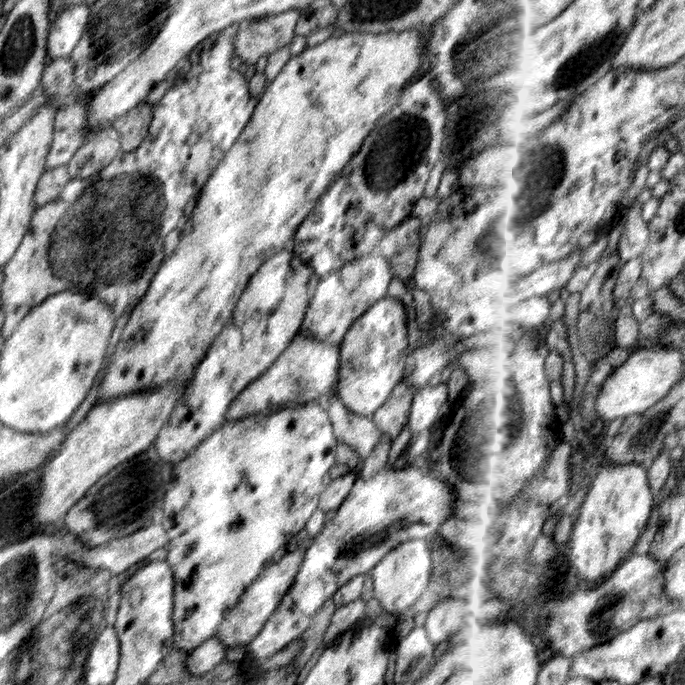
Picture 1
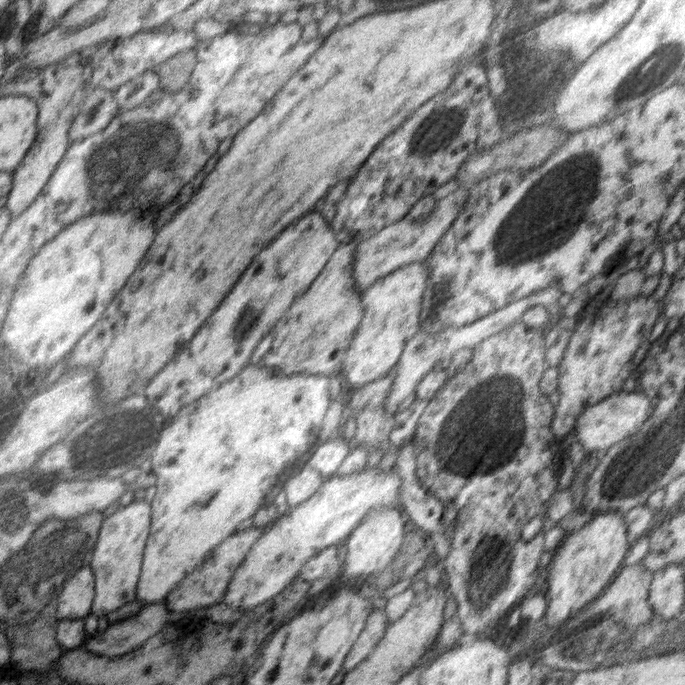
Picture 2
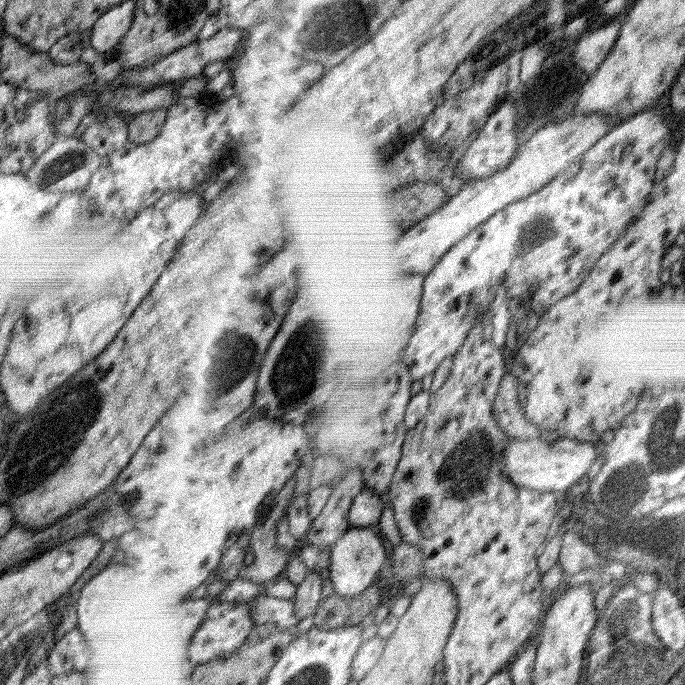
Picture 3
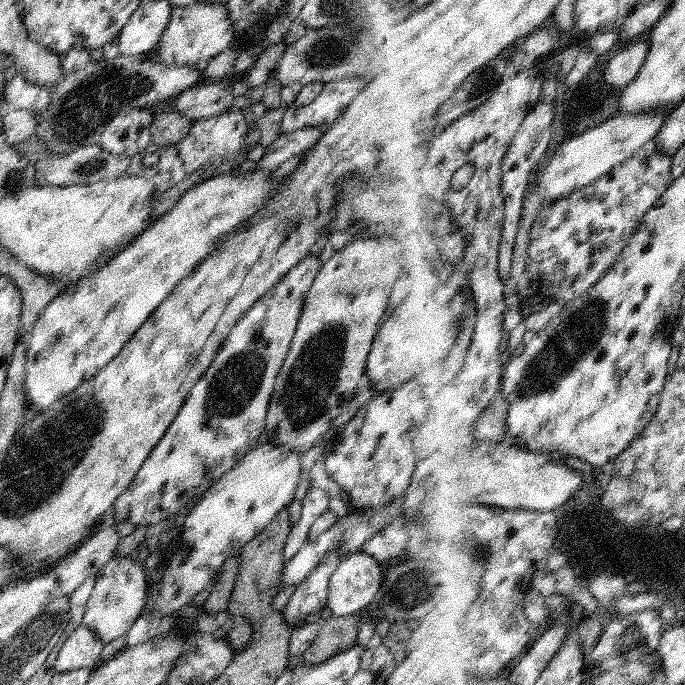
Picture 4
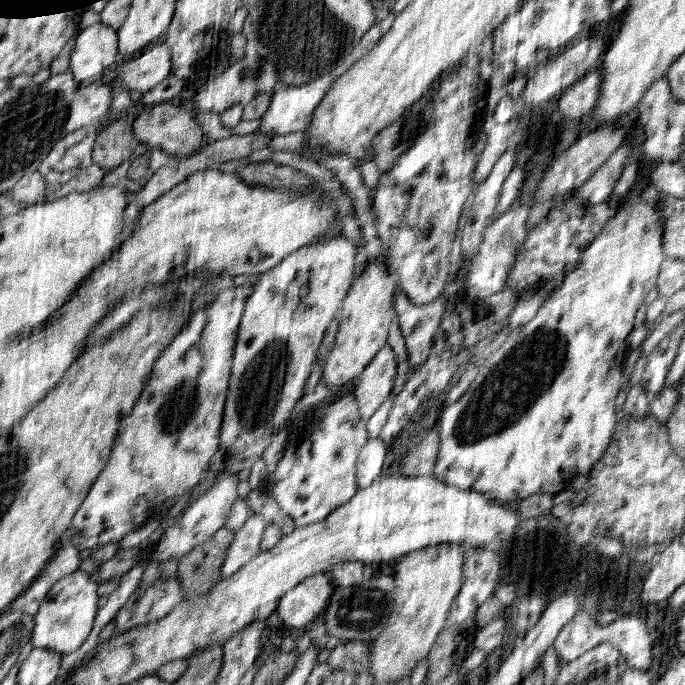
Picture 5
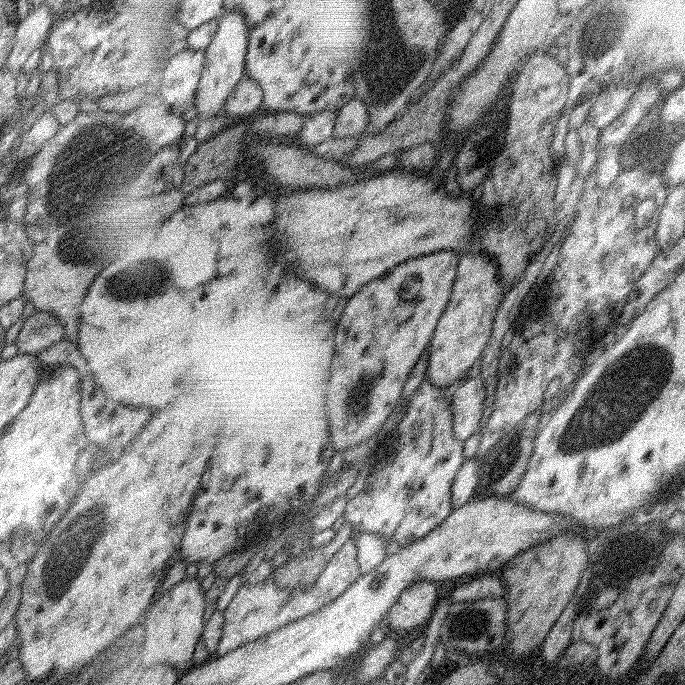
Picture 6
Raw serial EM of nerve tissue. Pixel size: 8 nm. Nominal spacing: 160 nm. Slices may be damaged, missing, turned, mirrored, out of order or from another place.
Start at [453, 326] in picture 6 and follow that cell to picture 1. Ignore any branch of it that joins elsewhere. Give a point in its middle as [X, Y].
[376, 346]

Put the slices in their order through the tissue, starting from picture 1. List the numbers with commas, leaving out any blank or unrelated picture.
1, 2, 3, 4, 5, 6

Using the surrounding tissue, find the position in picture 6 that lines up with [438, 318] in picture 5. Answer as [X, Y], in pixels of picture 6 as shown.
[536, 330]

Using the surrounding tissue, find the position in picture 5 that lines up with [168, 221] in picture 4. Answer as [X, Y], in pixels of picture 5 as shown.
[112, 246]

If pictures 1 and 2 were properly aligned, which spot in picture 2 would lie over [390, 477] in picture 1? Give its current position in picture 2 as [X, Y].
[384, 451]

